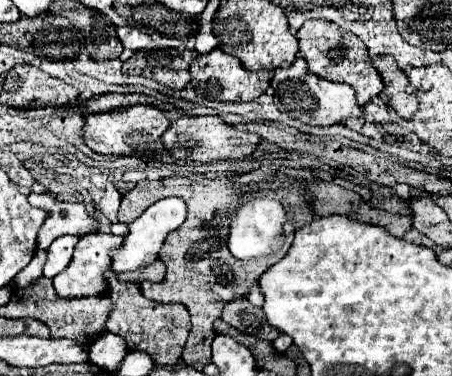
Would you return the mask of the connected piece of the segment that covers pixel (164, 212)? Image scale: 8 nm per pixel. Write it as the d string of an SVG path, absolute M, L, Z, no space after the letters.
M166 197L166 199L160 199L158 203L150 205L136 221L130 223L130 233L124 237L122 247L112 251L114 271L116 273L130 273L134 269L140 269L140 267L146 267L146 265L154 263L166 235L170 231L178 229L184 219L186 219L186 203L178 197Z

